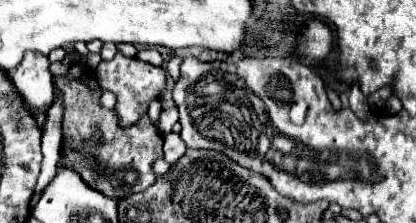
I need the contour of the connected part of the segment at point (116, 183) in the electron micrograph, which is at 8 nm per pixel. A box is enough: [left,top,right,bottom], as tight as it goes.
[54,63,162,199]

